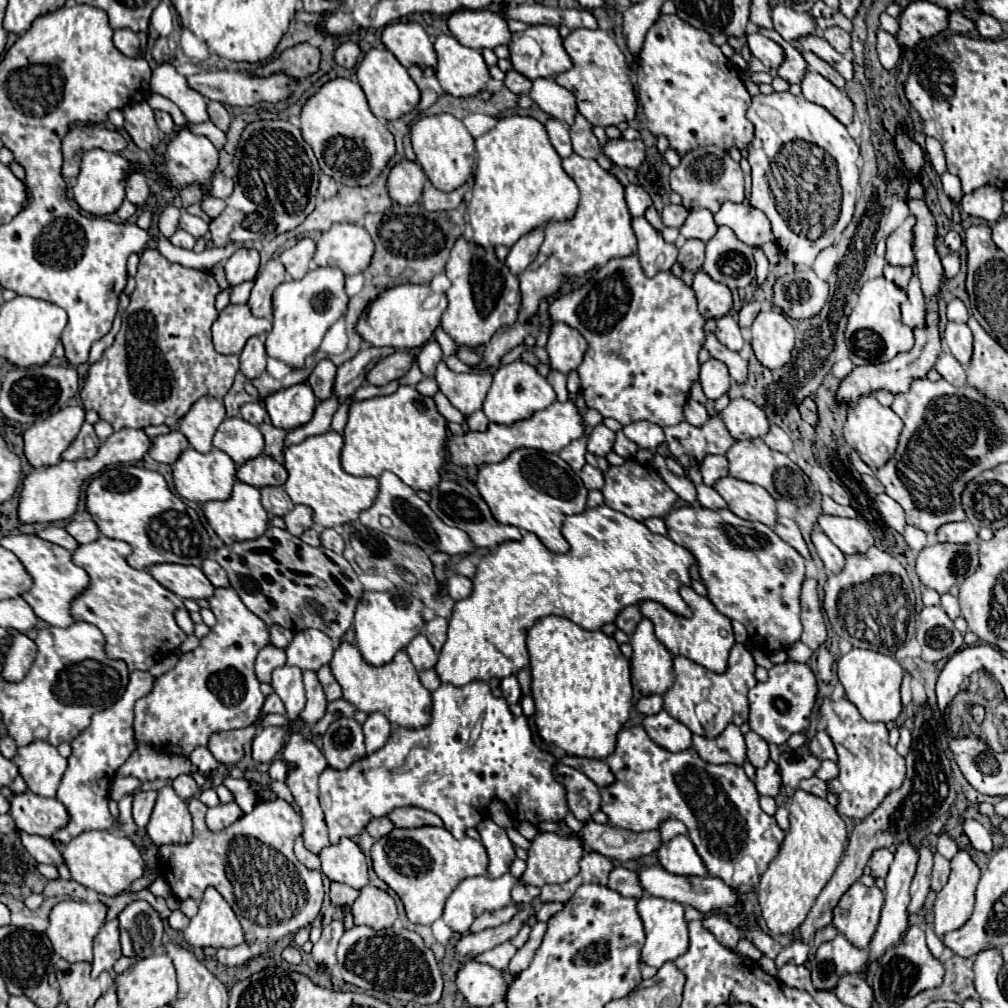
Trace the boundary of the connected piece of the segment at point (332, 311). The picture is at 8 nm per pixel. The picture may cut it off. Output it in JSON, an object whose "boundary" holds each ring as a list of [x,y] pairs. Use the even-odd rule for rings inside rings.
{"boundary":[[[316,267],[304,279],[280,283],[274,291],[274,327],[266,339],[266,353],[292,369],[304,367],[306,357],[318,351],[324,333],[348,309],[344,279],[346,275],[338,267]]]}

